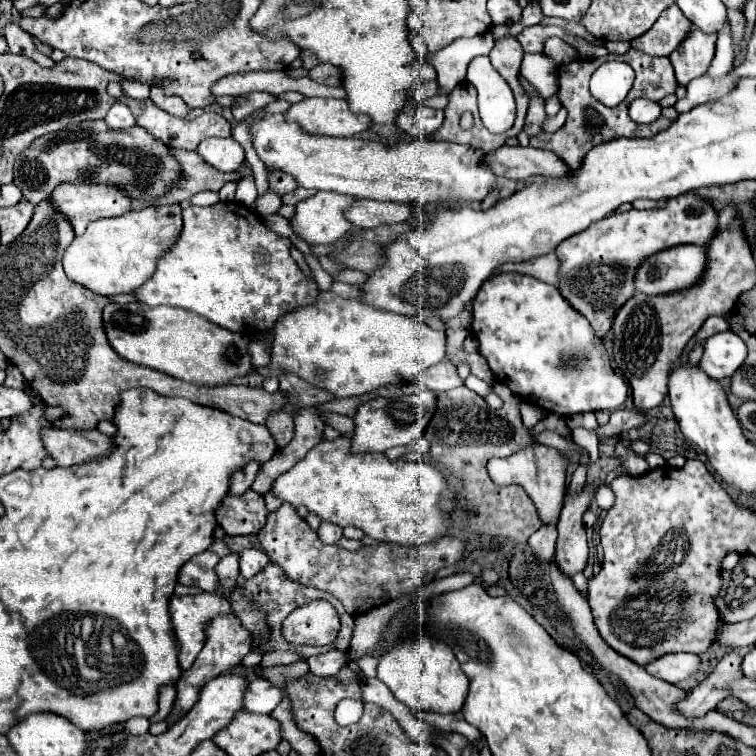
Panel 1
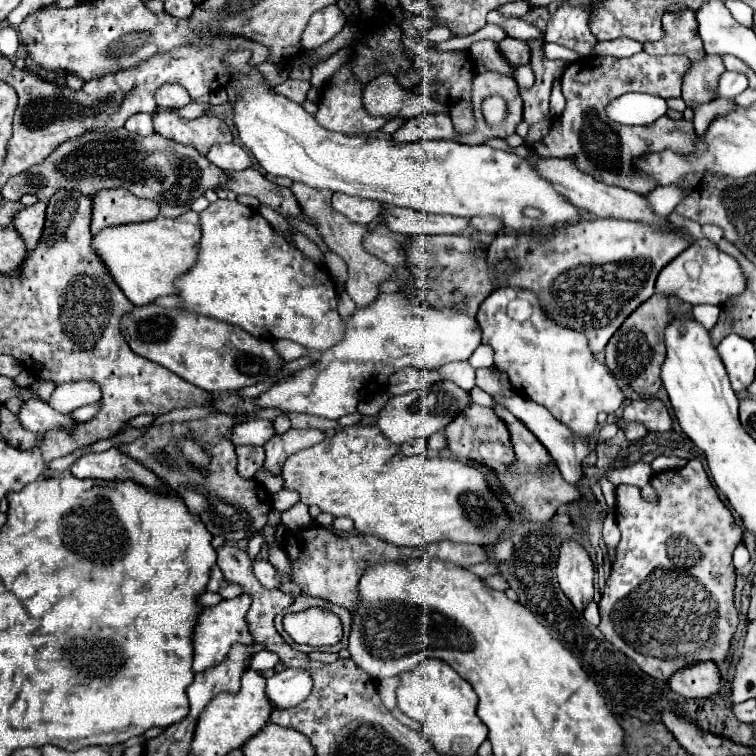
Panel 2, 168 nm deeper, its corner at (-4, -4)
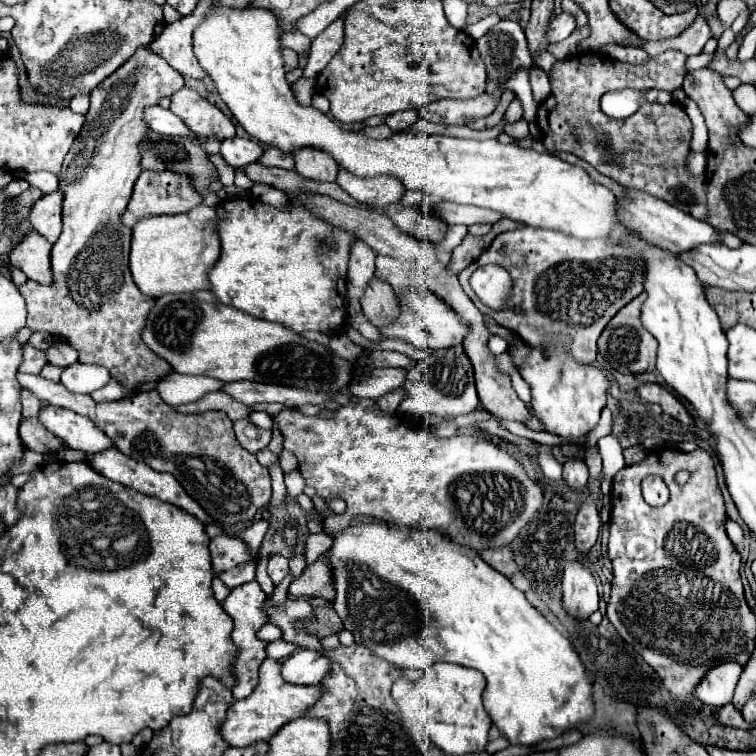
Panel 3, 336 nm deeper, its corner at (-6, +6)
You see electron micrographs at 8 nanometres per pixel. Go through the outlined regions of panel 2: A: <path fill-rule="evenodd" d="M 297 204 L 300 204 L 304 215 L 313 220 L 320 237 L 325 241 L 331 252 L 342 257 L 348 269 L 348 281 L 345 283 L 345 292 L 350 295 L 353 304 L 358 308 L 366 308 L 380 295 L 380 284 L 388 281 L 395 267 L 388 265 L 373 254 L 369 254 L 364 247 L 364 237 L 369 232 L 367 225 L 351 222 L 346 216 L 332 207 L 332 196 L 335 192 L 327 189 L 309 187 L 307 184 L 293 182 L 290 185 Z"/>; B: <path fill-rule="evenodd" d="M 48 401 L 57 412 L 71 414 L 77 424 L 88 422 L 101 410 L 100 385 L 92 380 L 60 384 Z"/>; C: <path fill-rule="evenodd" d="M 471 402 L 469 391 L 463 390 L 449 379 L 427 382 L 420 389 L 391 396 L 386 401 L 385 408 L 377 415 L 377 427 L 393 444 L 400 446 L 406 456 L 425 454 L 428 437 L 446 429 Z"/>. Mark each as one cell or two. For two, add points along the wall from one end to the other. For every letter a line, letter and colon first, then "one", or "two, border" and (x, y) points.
A: one
B: two, border (99, 402), (96, 401), (78, 407), (70, 413)
C: two, border (427, 438), (425, 436), (411, 438), (400, 446)

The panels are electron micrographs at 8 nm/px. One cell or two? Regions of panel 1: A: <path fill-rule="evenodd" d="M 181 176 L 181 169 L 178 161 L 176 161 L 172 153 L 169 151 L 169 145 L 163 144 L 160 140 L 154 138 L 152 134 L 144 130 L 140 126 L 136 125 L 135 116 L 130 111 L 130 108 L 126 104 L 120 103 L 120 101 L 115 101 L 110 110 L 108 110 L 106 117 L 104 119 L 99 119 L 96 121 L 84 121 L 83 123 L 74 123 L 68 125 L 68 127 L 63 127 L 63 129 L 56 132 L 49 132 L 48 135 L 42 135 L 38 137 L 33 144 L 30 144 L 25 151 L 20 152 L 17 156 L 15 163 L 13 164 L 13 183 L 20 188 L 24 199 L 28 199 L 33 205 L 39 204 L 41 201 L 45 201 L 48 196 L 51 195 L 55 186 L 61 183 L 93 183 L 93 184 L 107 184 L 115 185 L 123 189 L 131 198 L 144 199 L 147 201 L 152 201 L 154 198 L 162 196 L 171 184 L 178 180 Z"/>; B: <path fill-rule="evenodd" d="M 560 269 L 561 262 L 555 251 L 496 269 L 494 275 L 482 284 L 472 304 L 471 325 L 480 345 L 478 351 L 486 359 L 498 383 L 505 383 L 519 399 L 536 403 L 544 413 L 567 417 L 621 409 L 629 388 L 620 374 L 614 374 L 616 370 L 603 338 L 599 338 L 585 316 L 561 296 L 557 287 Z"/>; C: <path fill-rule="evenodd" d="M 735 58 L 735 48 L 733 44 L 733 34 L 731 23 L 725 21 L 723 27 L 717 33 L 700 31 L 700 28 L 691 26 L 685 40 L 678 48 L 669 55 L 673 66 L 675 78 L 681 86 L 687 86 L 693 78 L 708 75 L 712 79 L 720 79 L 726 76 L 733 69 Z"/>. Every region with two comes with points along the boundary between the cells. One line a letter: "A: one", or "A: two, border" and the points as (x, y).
A: two, border (104, 119), (103, 121), (111, 129), (123, 129), (135, 125)
B: two, border (494, 274), (501, 271), (526, 273), (556, 286)
C: two, border (717, 33), (714, 55), (705, 71), (706, 74)

